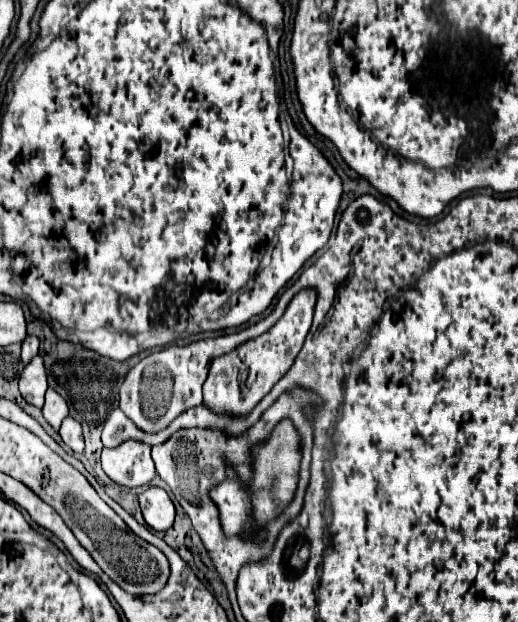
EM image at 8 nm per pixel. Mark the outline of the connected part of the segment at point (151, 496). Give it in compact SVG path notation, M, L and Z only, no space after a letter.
M148 488L138 496L146 524L156 532L166 532L174 524L174 504L162 488Z

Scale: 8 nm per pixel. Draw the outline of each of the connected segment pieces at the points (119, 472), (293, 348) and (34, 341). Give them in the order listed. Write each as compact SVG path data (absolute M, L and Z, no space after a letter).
M128 440L116 448L104 448L102 468L114 482L124 486L142 486L156 476L150 446L138 440Z
M304 288L304 292L298 292L290 300L288 308L284 310L284 316L268 332L212 360L208 378L204 382L204 404L216 412L228 412L234 416L248 414L292 366L312 326L314 306L316 306L316 290Z
M26 336L24 342L22 342L22 362L28 364L36 354L38 354L38 338Z

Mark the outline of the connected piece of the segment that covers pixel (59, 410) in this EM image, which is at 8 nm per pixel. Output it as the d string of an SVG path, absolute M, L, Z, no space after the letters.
M48 388L46 390L46 404L42 408L42 414L50 422L50 426L54 430L58 430L60 422L68 416L68 404L66 404L66 400L56 390Z

